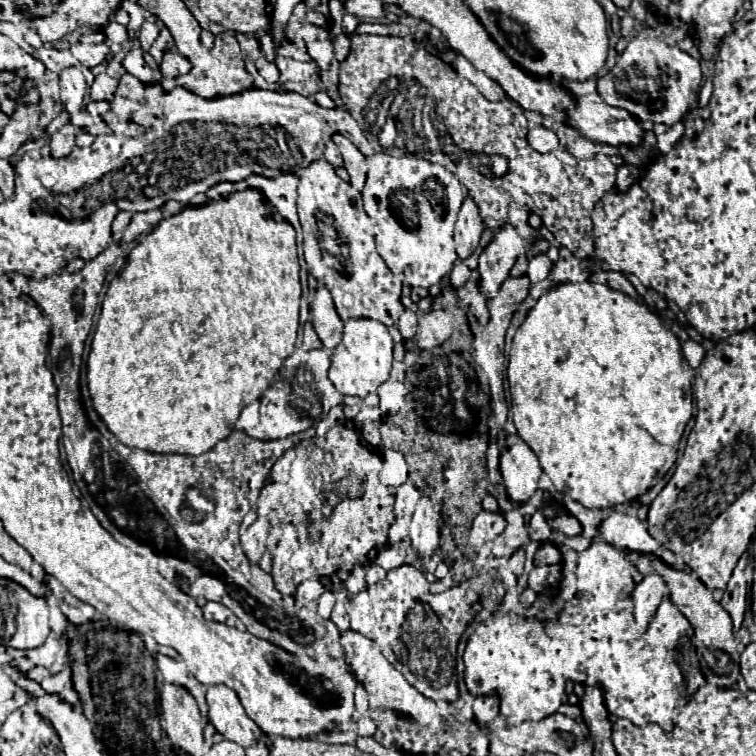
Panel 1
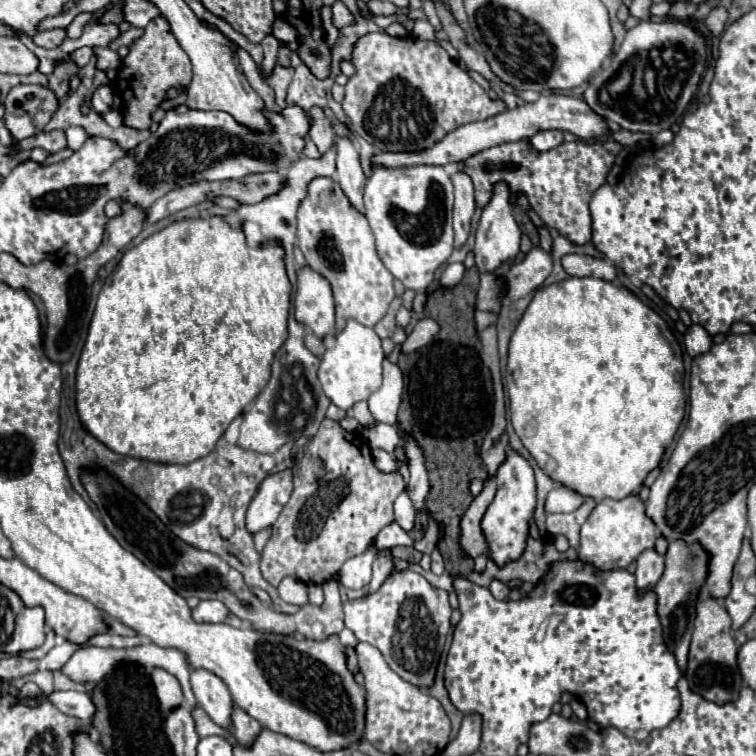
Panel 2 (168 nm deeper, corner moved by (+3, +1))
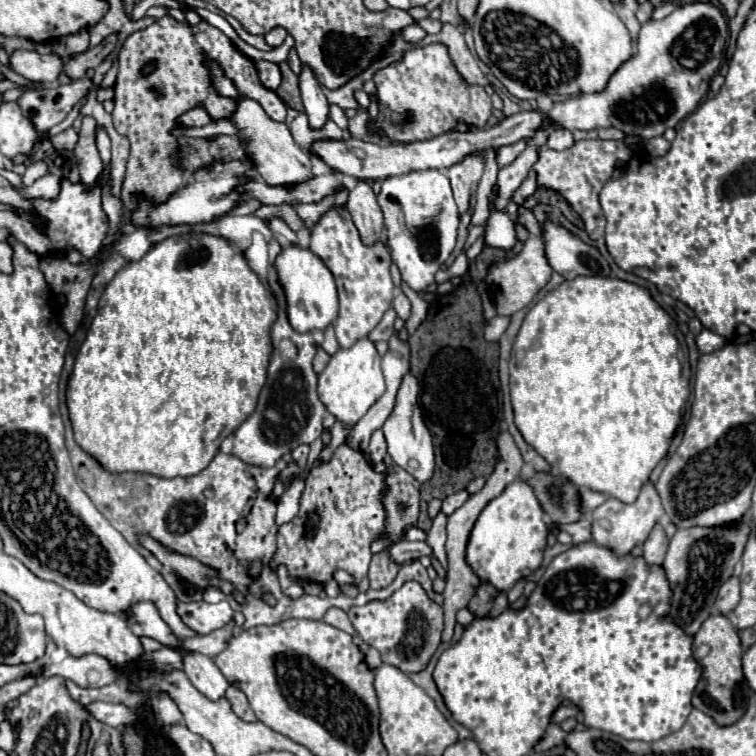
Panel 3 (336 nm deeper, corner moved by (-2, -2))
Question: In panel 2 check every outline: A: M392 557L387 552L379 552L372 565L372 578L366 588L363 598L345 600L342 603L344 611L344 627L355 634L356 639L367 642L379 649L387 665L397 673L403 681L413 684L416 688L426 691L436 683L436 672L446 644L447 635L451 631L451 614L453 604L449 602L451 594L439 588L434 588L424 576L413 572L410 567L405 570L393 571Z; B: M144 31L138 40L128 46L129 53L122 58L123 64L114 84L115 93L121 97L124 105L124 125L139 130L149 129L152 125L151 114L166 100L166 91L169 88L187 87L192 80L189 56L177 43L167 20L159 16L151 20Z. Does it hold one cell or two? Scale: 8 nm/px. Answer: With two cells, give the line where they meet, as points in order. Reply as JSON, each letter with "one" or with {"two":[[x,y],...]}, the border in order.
{"A":{"two":[[392,570],[375,591],[366,592]]},"B":"one"}

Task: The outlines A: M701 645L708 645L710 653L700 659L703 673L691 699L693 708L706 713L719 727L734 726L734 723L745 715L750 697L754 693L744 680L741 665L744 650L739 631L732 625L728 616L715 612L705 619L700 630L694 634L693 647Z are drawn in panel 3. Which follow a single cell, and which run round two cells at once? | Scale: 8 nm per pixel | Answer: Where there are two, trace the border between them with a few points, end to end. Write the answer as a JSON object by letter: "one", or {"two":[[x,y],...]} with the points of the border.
{"A":"one"}

